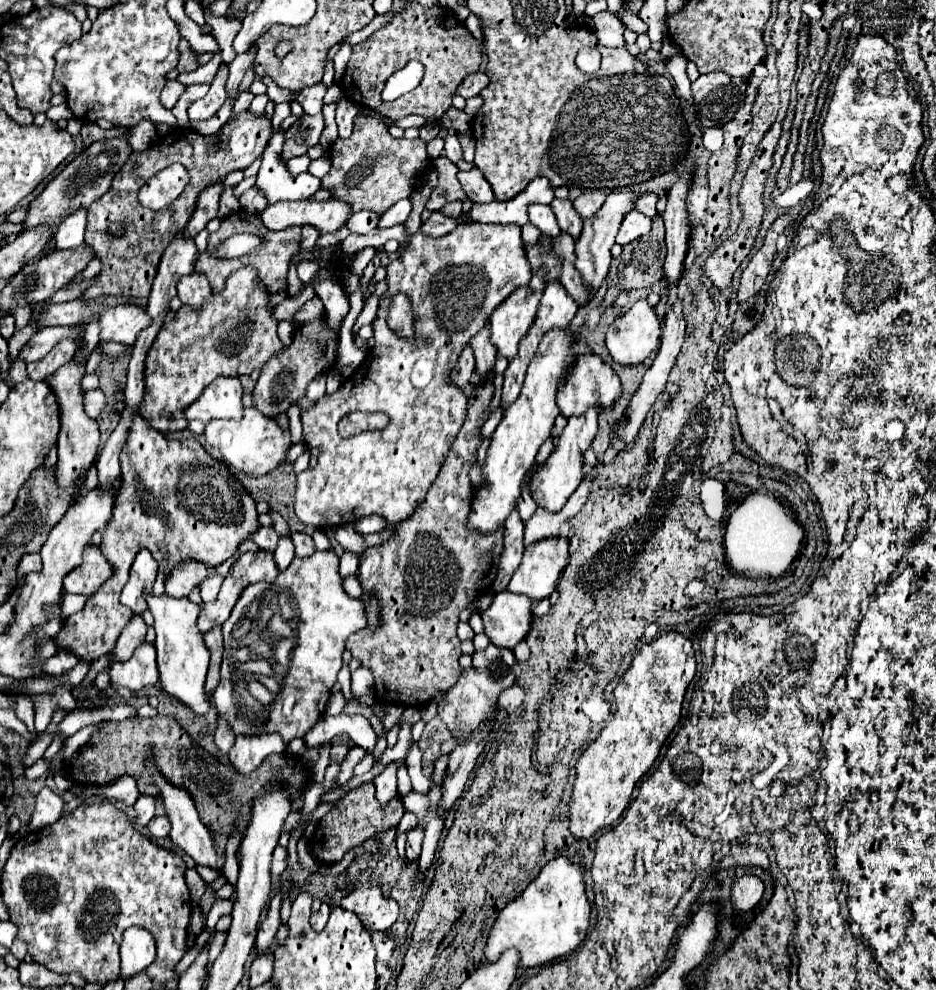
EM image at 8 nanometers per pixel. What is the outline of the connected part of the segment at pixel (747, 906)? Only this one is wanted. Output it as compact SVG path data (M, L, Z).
M742 876L732 884L730 902L734 910L746 912L746 910L752 910L760 902L762 894L764 894L764 884L758 876Z

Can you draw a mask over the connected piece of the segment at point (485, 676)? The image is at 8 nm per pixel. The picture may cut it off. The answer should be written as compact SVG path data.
M488 644L486 650L472 654L472 668L462 672L460 680L446 692L446 700L438 704L438 716L448 724L454 738L468 740L472 730L480 726L484 718L492 714L492 706L498 700L498 694L514 684L514 654L508 648L494 648L494 644Z

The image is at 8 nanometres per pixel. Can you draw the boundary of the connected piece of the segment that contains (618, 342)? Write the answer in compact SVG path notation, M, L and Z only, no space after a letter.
M638 300L630 310L618 316L608 332L606 346L618 364L640 364L660 342L662 326L654 308Z

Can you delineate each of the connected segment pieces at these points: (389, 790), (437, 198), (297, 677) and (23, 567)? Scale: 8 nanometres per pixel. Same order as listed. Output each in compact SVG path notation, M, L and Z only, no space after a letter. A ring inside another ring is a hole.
M397 760L389 764L380 776L374 778L374 786L376 786L376 798L382 804L382 808L386 808L386 804L394 798L398 798L396 771L398 766L406 765L405 760Z
M444 156L434 158L434 166L436 166L436 172L442 174L442 180L438 182L438 188L432 192L430 200L426 202L426 208L430 208L430 210L440 210L446 202L466 200L466 194L460 192L462 188L460 188L458 178L456 178L458 168L456 168L454 164L450 164L450 160L446 160Z
M316 550L316 552L314 552L312 556L308 556L308 558L294 558L294 560L292 560L292 564L290 564L290 566L288 566L288 568L286 568L286 570L284 570L280 576L278 576L278 580L276 580L276 582L270 582L270 584L250 584L250 586L248 586L248 588L242 592L242 596L238 598L238 602L236 602L236 606L234 606L234 610L232 610L232 614L230 614L230 618L228 618L228 620L226 620L226 624L222 626L222 632L224 632L224 636L226 636L226 640L224 640L224 662L222 662L222 664L224 664L224 672L222 672L222 678L220 678L220 684L218 684L218 688L216 688L216 690L214 690L214 694L212 694L212 700L214 700L214 706L216 706L216 710L218 710L218 716L220 716L220 718L224 718L224 720L228 722L228 728L234 732L234 736L262 736L262 734L274 734L274 732L276 732L276 734L280 734L280 736L282 736L284 744L288 744L292 738L296 738L296 736L304 736L304 734L306 734L306 732L308 732L308 730L310 730L310 728L312 728L312 726L314 726L314 724L320 720L320 716L322 716L322 714L324 714L324 710L326 710L326 702L328 702L328 698L330 698L330 690L332 690L332 686L336 684L336 674L338 674L338 670L342 668L342 652L344 652L344 648L346 648L346 640L348 640L348 636L352 636L354 632L358 632L358 630L362 630L362 628L366 628L366 626L368 626L368 618L366 618L366 604L364 604L364 602L362 602L362 604L358 604L358 600L356 600L356 598L352 598L352 596L350 596L350 594L348 594L348 592L342 588L342 582L344 582L344 580L342 580L342 576L340 576L340 572L338 572L338 556L336 556L336 552L334 552L334 550L324 550L324 552L318 552L318 550ZM282 596L286 596L286 600L292 600L292 598L294 598L294 602L296 602L296 604L292 604L292 606L294 606L294 608L298 608L298 612L300 612L300 620L298 620L298 646L294 646L292 660L290 660L290 668L288 668L288 674L286 674L286 677L283 680L281 693L276 696L276 700L274 700L274 702L270 702L270 704L266 704L266 706L264 706L264 704L260 704L260 702L258 702L258 700L256 700L256 698L254 698L254 696L252 696L252 694L246 690L246 684L244 684L244 680L242 680L242 682L230 680L232 676L230 676L230 670L228 670L228 668L230 668L230 664L234 662L234 660L232 660L232 652L234 652L234 650L238 650L238 648L242 646L242 644L240 644L240 640L242 640L242 634L250 630L250 626L252 626L252 620L258 616L258 608L260 608L262 600L276 600L276 598L282 598Z
M26 554L26 556L22 556L22 560L20 560L20 572L18 572L18 580L22 578L22 574L28 574L28 572L32 572L32 570L40 570L40 566L42 566L42 562L40 562L40 554Z

